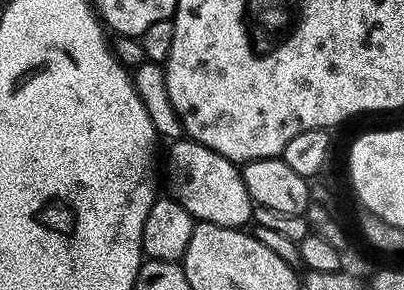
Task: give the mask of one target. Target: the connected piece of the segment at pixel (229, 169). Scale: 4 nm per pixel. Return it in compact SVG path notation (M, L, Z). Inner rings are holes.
M174 139L169 142L169 145L170 150L166 153L165 189L169 197L176 203L180 203L180 207L184 207L184 211L188 211L188 215L192 215L195 222L207 221L213 225L228 227L229 229L242 229L251 224L255 204L248 195L248 187L244 187L242 172L235 162L208 147L204 147L199 141Z

